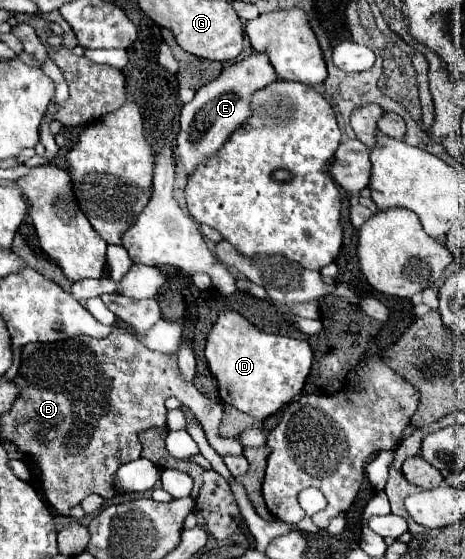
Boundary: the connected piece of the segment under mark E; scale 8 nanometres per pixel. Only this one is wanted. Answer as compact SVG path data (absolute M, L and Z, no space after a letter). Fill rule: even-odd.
M251 53L241 63L235 63L221 71L217 79L207 83L195 93L195 99L187 103L181 111L181 131L177 137L177 157L185 167L185 173L191 175L193 169L207 157L215 155L223 143L229 139L229 135L247 121L251 115L249 99L253 91L263 89L265 85L273 83L277 79L273 65L269 63L267 55Z

